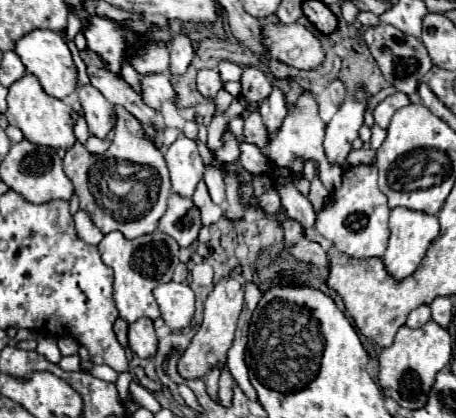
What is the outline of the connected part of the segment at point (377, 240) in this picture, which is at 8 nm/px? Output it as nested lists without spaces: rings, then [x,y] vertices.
[[[357,165],[345,169],[341,189],[335,191],[335,197],[329,197],[329,203],[317,215],[317,223],[313,227],[349,257],[383,257],[389,241],[389,213],[391,209],[387,199],[377,187],[377,167]]]

